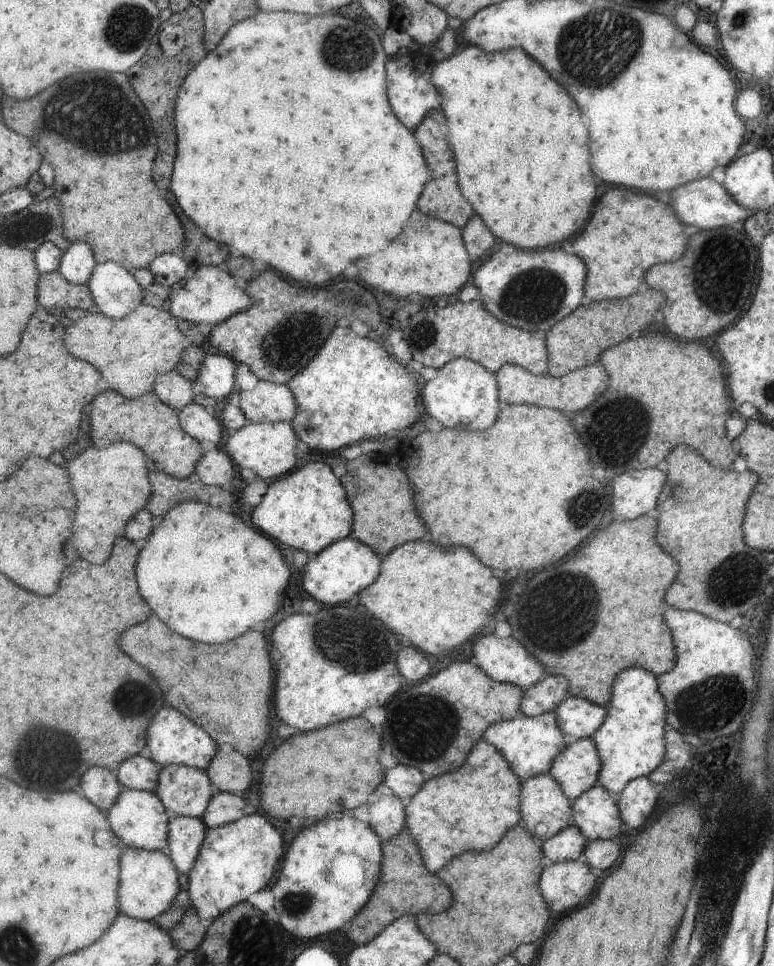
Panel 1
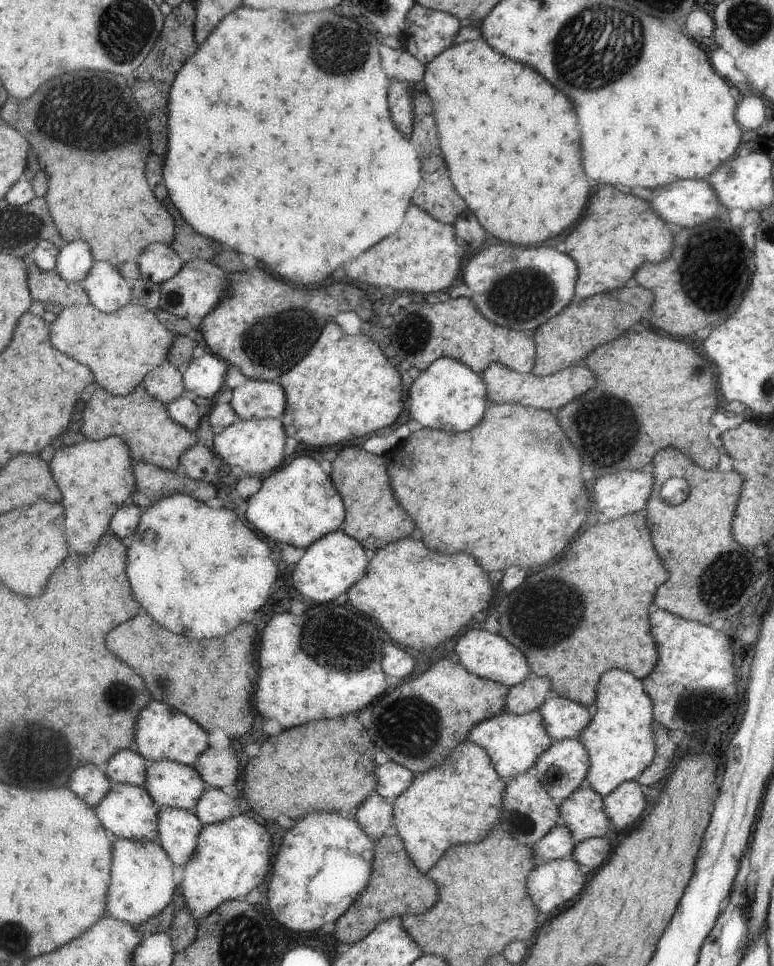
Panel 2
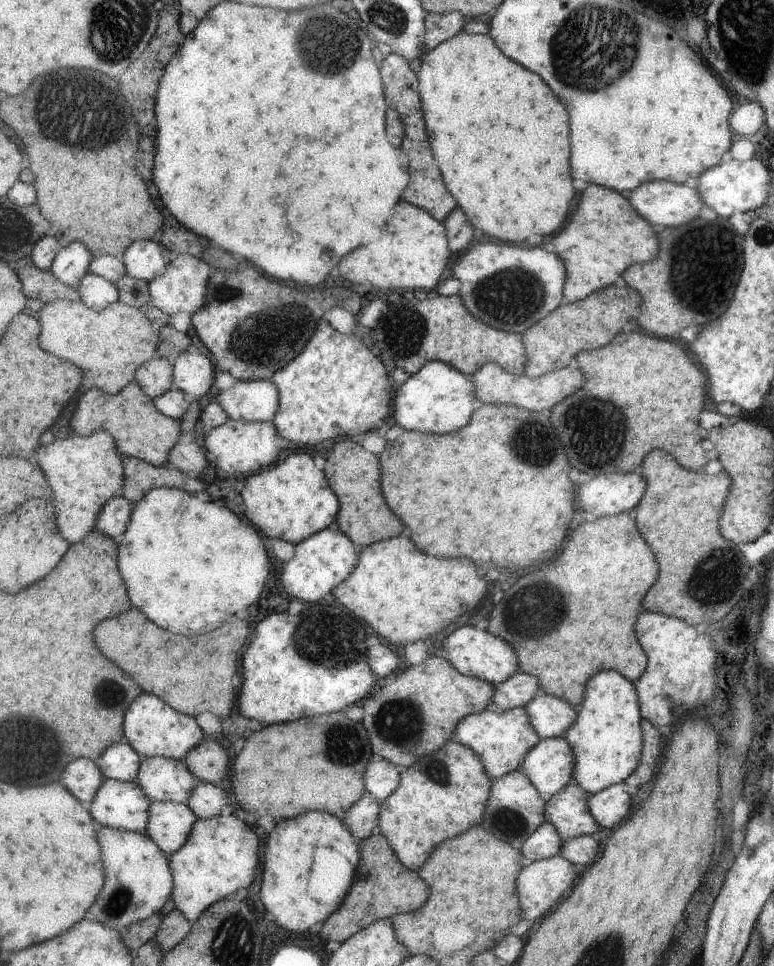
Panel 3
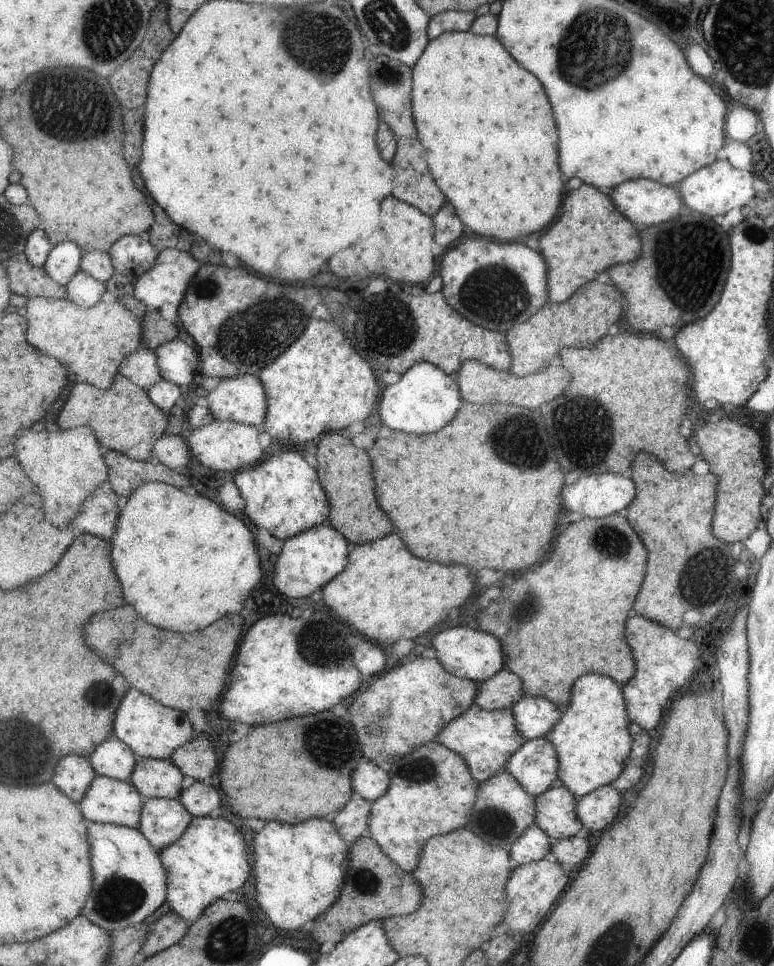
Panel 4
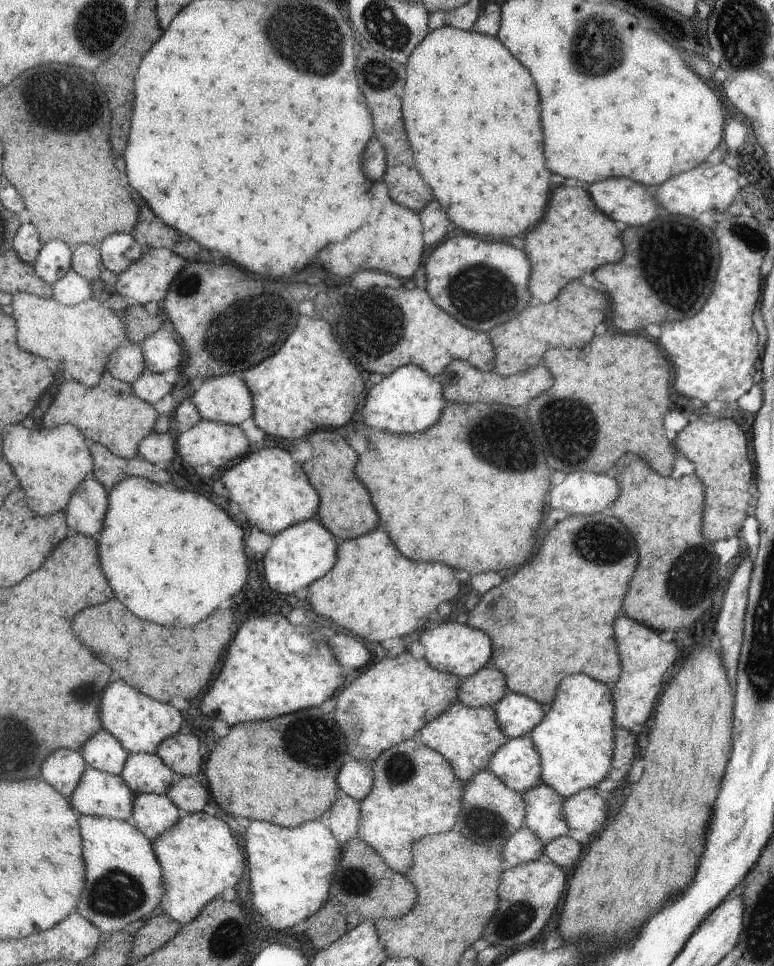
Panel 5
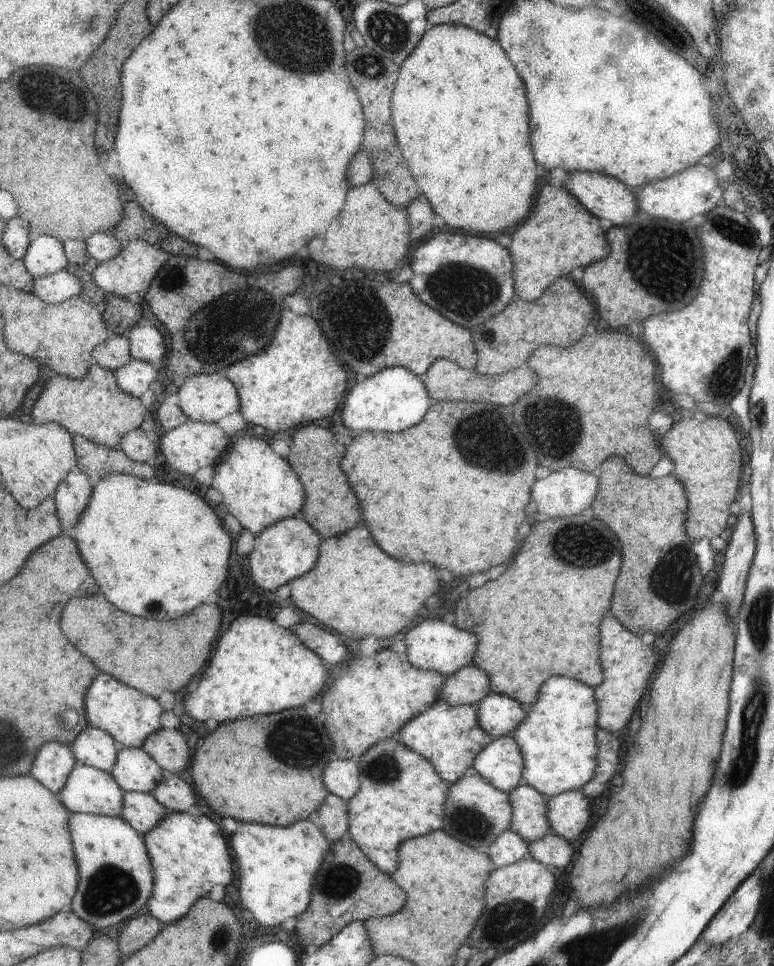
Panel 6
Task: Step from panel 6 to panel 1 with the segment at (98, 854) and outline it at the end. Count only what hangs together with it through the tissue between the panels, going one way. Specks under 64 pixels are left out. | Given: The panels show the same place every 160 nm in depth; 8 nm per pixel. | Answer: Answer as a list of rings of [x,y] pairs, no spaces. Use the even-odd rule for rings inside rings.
[[[126,847],[121,857],[121,868],[120,907],[123,914],[137,920],[157,920],[160,914],[169,910],[181,892],[181,872],[168,852]]]

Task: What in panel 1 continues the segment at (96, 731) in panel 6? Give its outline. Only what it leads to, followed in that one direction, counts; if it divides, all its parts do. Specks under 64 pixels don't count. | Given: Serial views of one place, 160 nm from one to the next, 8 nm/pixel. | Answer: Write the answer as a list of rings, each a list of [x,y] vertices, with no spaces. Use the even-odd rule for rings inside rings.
[[[142,753],[129,757],[117,770],[117,776],[127,789],[153,792],[159,784],[163,769],[162,764]]]

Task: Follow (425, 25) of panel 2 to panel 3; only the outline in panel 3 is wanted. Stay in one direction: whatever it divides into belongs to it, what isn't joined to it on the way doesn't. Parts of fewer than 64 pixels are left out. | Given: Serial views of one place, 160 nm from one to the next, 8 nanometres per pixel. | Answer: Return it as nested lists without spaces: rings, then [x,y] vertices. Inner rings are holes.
[[[445,12],[444,14],[426,14],[425,25],[427,36],[425,39],[425,50],[441,44],[443,40],[448,40],[451,36],[456,36],[465,28],[464,14],[461,12]]]

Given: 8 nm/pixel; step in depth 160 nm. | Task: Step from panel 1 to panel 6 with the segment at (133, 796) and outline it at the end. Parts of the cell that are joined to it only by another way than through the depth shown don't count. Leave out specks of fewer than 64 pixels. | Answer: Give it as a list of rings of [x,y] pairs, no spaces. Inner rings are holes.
[[[79,762],[60,794],[71,811],[112,817],[122,816],[125,795],[113,773]]]

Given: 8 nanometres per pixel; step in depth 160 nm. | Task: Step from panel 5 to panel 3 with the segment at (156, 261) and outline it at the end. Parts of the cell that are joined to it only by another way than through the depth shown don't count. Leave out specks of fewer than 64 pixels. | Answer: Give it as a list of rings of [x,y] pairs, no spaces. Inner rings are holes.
[[[186,253],[177,255],[177,258],[165,270],[165,274],[161,274],[149,282],[150,303],[170,316],[181,311],[193,315],[205,304],[208,296],[209,278],[214,270],[215,268],[207,264],[201,257],[193,257]]]

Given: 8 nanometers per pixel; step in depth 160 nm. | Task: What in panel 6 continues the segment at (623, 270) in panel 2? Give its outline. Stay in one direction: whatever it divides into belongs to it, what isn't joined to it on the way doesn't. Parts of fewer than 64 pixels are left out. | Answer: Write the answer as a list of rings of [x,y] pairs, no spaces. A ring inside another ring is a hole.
[[[547,186],[537,194],[537,204],[529,212],[529,220],[518,224],[509,233],[509,252],[513,261],[516,298],[532,304],[539,299],[559,274],[567,274],[575,266],[603,260],[609,254],[605,234],[599,228],[598,218],[592,215],[576,197],[563,187]]]

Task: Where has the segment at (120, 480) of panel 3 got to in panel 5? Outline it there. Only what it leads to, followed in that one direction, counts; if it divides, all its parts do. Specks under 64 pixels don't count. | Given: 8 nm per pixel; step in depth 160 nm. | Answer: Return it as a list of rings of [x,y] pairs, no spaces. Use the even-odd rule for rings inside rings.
[[[21,424],[5,428],[5,458],[12,464],[19,477],[30,507],[38,515],[51,516],[63,511],[70,503],[73,491],[95,470],[91,445],[94,443],[74,424],[62,424],[57,428],[27,430]]]

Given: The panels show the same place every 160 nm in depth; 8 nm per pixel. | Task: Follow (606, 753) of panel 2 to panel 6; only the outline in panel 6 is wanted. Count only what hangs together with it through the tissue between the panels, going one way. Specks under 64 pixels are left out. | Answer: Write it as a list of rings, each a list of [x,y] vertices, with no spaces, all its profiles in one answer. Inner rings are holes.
[[[564,676],[549,677],[541,686],[536,702],[511,735],[524,759],[522,782],[548,798],[563,791],[580,789],[595,775],[597,715],[595,688]]]

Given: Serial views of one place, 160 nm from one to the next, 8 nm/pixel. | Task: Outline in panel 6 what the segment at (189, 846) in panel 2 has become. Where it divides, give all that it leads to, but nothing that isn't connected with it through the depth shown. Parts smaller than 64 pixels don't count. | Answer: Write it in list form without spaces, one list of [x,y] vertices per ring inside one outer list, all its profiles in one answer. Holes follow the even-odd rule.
[[[126,791],[122,817],[143,835],[153,830],[170,812],[153,793]]]

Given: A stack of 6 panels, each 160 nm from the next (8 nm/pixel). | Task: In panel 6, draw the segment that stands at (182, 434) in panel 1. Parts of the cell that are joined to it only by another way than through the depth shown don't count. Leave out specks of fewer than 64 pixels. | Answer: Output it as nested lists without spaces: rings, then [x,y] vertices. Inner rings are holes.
[[[98,362],[93,364],[85,378],[74,379],[59,374],[50,378],[33,410],[33,422],[37,424],[59,423],[73,435],[83,435],[97,444],[114,449],[118,448],[128,432],[139,429],[146,416],[149,417],[149,410],[141,398],[125,392],[118,383],[116,372],[102,367]]]

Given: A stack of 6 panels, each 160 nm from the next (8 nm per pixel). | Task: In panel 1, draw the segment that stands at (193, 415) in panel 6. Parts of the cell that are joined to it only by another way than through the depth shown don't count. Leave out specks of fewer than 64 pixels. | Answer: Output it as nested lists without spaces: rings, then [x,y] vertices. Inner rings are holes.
[[[261,381],[250,391],[241,392],[245,416],[253,423],[293,422],[298,413],[298,402],[287,384]]]

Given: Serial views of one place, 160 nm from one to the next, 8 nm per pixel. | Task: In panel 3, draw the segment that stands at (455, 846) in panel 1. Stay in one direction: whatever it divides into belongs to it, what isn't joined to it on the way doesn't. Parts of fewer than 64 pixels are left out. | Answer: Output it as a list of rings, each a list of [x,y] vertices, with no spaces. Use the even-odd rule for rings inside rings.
[[[449,740],[436,752],[425,754],[405,769],[399,769],[397,788],[381,802],[379,832],[389,839],[404,867],[417,872],[441,840],[453,838],[471,824],[481,822],[491,785],[491,778],[484,773],[477,754]]]

